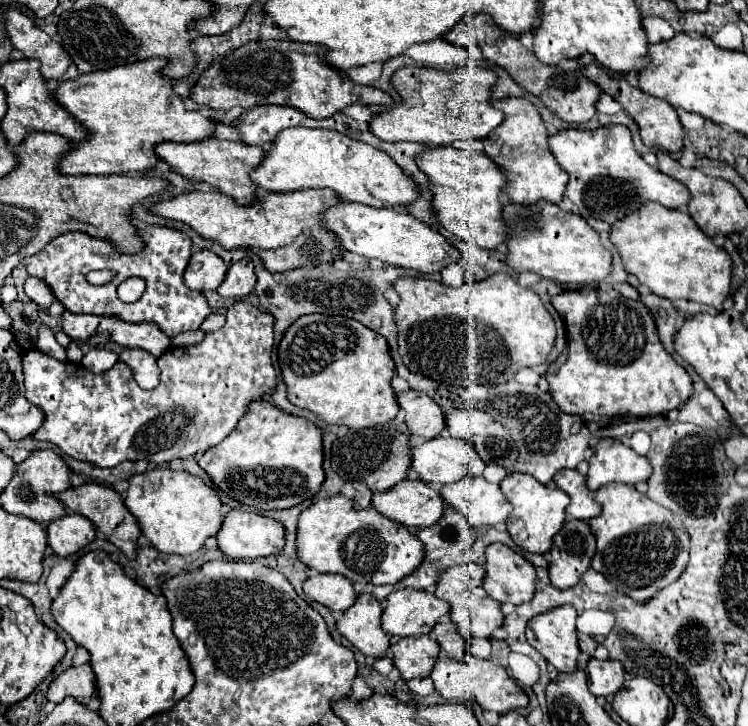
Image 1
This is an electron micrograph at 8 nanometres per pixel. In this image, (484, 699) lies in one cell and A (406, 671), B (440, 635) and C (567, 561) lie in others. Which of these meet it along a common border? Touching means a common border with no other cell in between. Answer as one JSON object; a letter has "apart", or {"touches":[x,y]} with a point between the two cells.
{"A":{"touches":[432,668]},"B":{"touches":[459,659]},"C":"apart"}

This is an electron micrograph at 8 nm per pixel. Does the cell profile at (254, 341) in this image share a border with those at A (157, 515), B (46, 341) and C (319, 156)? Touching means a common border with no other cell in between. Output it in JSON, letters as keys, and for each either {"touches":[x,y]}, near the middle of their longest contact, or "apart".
{"A":{"touches":[159,465]},"B":{"touches":[50,355]},"C":"apart"}

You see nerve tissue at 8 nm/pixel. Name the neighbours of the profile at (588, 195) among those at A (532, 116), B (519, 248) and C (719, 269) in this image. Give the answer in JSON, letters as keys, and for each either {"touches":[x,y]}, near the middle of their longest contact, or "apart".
{"A":{"touches":[559,164]},"B":{"touches":[581,216]},"C":{"touches":[646,204]}}

